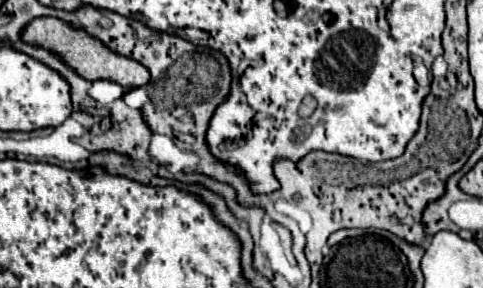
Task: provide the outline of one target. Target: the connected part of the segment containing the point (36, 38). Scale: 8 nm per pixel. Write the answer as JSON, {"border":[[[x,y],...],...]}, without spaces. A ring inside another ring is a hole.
{"border":[[[38,17],[34,21],[30,21],[22,31],[20,31],[20,39],[24,43],[30,45],[38,45],[48,49],[50,53],[58,55],[68,67],[72,67],[74,71],[78,71],[78,75],[82,75],[82,79],[104,79],[104,81],[114,81],[126,89],[134,89],[134,87],[142,87],[148,83],[150,73],[146,67],[142,67],[140,63],[136,63],[134,59],[122,57],[110,49],[106,49],[98,39],[92,39],[86,31],[76,31],[70,29],[64,21],[56,19],[56,17]]]}

